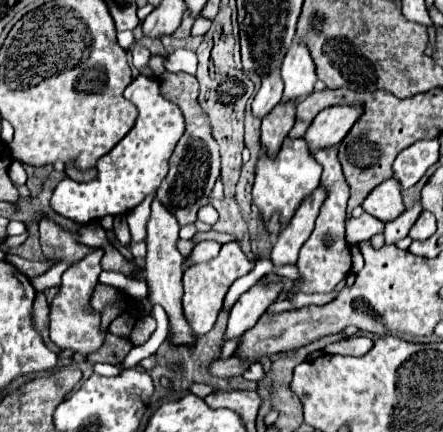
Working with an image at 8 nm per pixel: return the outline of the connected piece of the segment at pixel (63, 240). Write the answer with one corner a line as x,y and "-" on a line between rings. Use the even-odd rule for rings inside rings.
47,216
39,220
39,240
45,258
51,262
51,268
39,278
30,280
37,292
43,292
49,286
59,286
61,274
71,264
77,264
81,258
97,250
79,242
79,230
65,230
61,224

